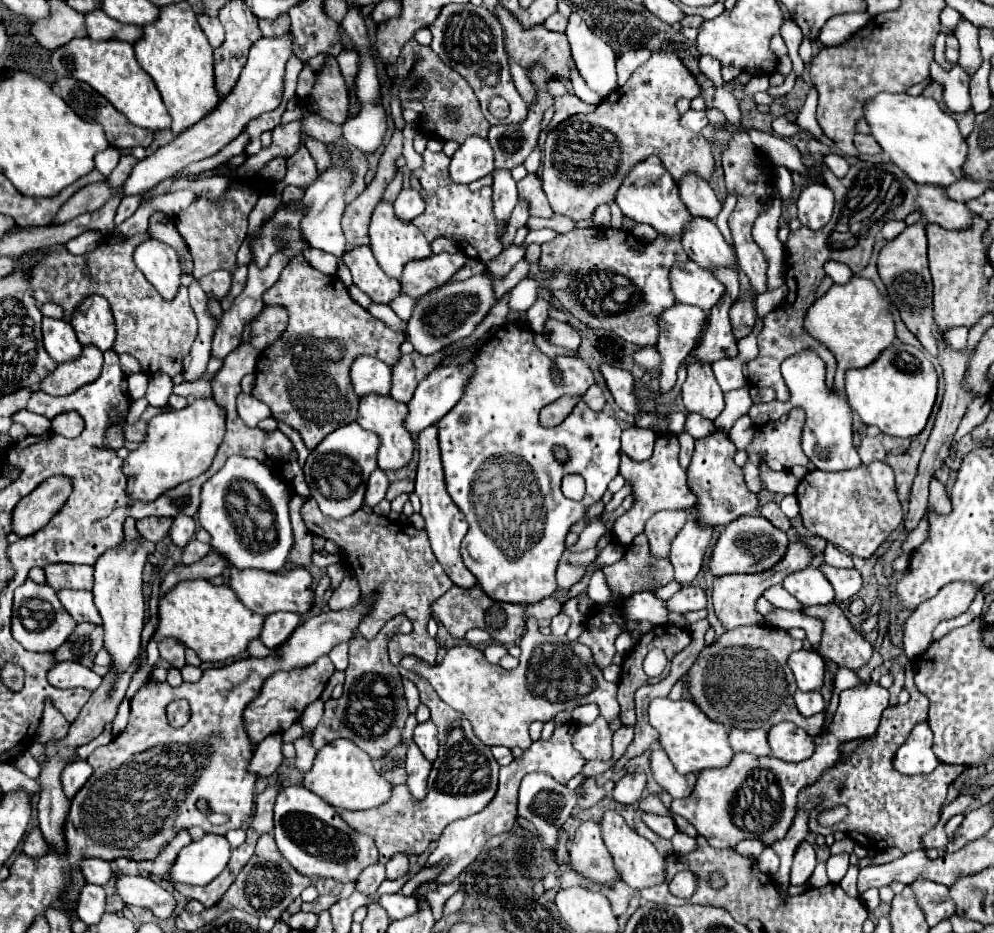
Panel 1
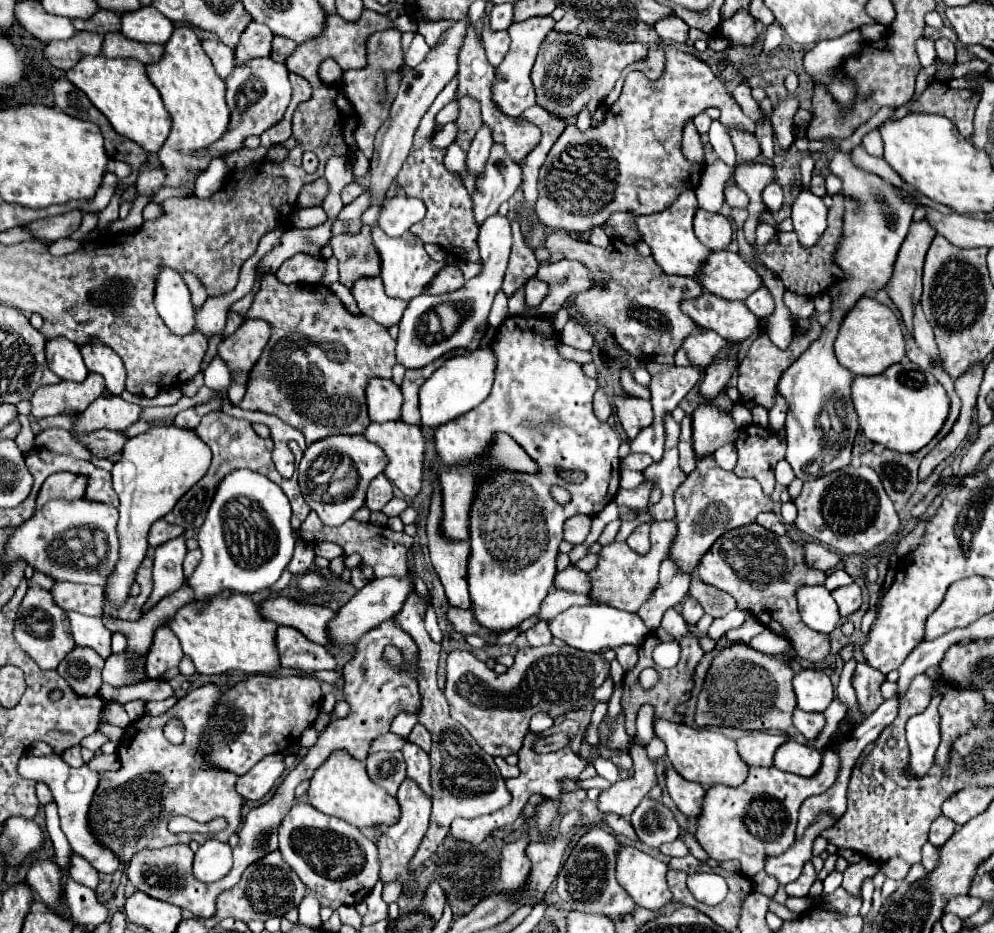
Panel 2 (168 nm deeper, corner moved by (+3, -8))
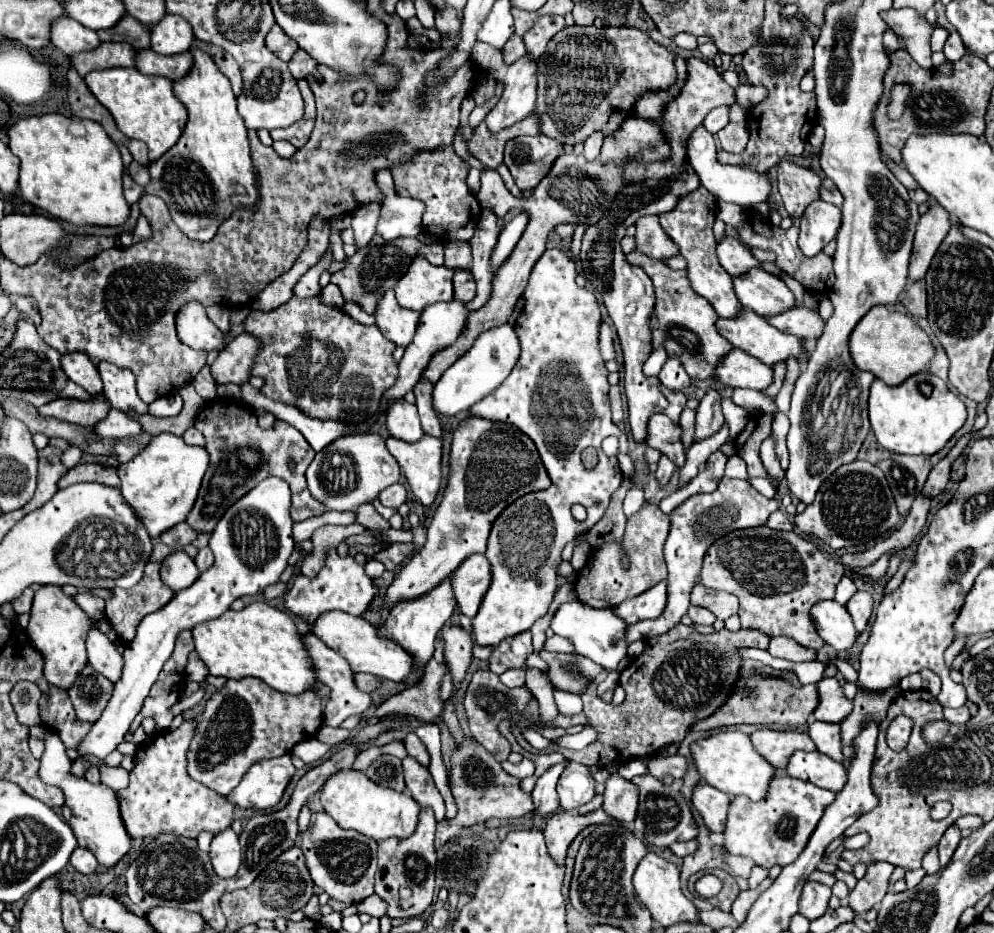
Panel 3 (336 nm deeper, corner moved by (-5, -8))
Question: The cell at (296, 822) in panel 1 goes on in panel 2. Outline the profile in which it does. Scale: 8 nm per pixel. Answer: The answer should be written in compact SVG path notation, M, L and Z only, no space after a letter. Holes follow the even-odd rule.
M295 802L279 824L279 852L309 890L341 904L363 902L379 880L377 846L359 828L323 814L307 802Z

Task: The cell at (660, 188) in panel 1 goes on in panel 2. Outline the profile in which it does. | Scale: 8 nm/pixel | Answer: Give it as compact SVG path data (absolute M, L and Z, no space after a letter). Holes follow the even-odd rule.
M686 190L680 194L680 204L671 204L667 210L651 214L651 216L639 216L627 212L643 238L643 242L649 244L651 254L655 262L667 272L667 274L681 274L681 276L693 276L697 274L699 266L705 262L709 250L695 238L693 234L693 216L697 212L697 198L694 190Z

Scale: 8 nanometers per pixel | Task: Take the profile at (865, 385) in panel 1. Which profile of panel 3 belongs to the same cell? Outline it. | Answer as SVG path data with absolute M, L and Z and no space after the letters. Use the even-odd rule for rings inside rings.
M921 372L899 386L887 386L883 380L875 380L869 396L869 420L877 442L889 452L933 456L965 424L967 410L941 378L931 372Z

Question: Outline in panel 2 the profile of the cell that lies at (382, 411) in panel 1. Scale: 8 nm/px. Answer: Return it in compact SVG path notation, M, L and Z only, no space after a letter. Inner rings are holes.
M403 420L395 422L371 422L365 430L365 438L371 440L373 444L381 446L383 452L387 454L387 466L385 466L385 476L405 494L405 496L415 496L421 490L421 474L423 474L423 452L425 452L425 440L421 434L419 426L411 426Z

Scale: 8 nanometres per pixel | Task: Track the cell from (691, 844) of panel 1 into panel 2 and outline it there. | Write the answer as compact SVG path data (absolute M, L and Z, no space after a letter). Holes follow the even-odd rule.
M675 840L671 844L663 844L659 850L667 856L687 856L689 854L689 848L681 840Z

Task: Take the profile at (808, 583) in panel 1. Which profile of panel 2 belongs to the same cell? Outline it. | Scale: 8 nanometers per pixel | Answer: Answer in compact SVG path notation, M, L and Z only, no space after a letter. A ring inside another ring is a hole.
M801 586L797 590L799 614L803 622L817 632L833 632L839 622L837 604L825 586Z

